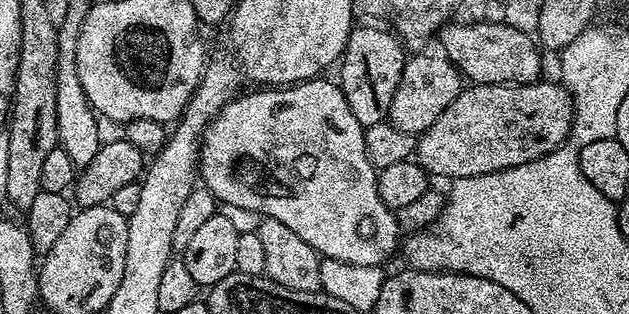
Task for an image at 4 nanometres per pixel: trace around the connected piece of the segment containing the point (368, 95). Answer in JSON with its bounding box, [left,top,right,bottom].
[337,24,405,127]

